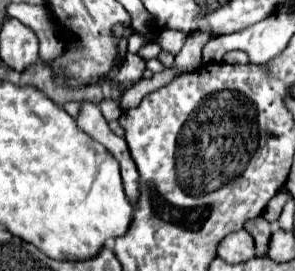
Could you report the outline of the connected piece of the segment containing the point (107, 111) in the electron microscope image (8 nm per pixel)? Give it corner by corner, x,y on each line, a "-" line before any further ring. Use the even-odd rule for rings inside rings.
111,98
101,100
99,108
101,108
101,112
103,112
105,120
117,120
117,118
121,116
121,108
119,108
119,104
117,104
117,102
113,102

